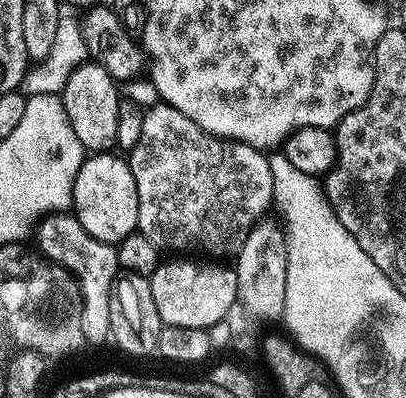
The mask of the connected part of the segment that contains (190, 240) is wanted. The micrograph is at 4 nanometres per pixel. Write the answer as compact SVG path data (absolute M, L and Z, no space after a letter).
M162 101L145 110L143 136L139 136L139 144L133 150L128 151L127 161L131 172L135 176L135 188L139 192L139 220L137 221L137 230L161 252L174 250L172 253L177 256L201 256L197 254L206 254L204 257L209 260L232 259L243 248L243 243L247 241L247 236L254 224L266 217L268 210L265 209L268 206L272 207L274 205L271 168L269 167L268 157L262 151L256 150L255 147L249 146L245 142L234 142L232 140L216 138L215 135L207 133L203 128L199 128L199 124L187 120L187 116L183 116L183 112L179 112L179 108L168 106L167 103Z

